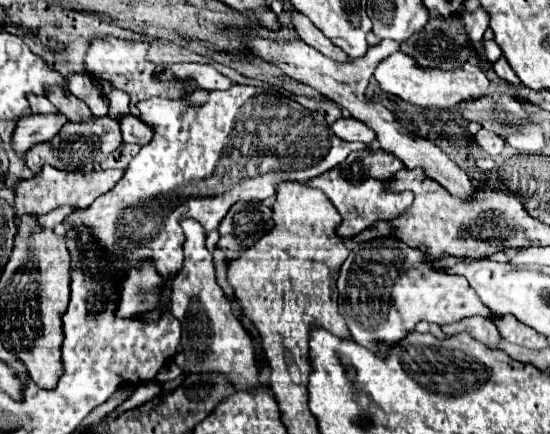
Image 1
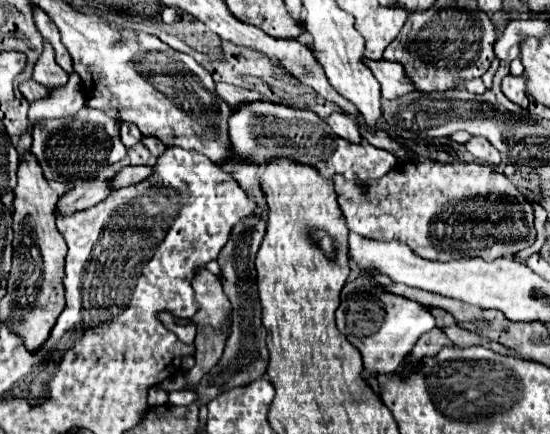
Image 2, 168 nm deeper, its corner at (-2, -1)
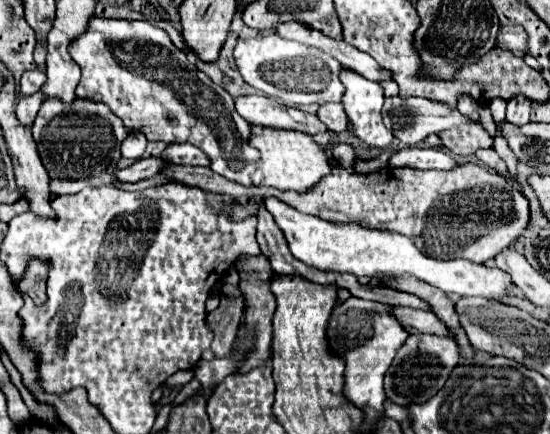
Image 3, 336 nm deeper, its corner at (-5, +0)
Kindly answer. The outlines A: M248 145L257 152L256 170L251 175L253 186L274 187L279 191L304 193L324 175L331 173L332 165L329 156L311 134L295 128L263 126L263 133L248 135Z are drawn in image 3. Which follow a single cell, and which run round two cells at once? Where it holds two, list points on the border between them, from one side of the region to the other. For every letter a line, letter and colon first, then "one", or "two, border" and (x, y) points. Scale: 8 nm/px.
A: one

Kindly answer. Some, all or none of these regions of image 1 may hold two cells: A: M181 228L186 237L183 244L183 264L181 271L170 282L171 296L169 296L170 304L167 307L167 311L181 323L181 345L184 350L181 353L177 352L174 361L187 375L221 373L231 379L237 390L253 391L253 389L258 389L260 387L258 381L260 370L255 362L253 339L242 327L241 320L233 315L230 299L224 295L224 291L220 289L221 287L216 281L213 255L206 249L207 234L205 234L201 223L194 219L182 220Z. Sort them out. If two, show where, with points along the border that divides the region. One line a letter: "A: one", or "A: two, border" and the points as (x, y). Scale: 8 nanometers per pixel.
A: one

